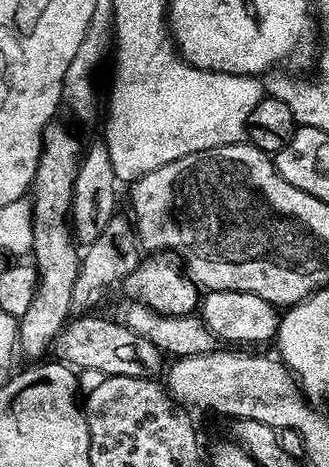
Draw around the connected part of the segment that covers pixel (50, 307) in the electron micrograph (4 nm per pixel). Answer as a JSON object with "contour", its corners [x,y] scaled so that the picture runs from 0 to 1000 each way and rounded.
{"contour":[[[161,257],[146,263],[134,278],[134,319],[122,325],[116,360],[109,362],[109,383],[97,388],[91,400],[91,430],[100,450],[100,531],[94,550],[103,555],[109,574],[109,632],[103,642],[79,660],[79,668],[55,685],[49,700],[49,728],[58,756],[76,758],[85,771],[122,771],[134,758],[161,747],[173,717],[195,700],[198,690],[210,687],[216,625],[225,621],[228,595],[243,580],[246,537],[225,516],[219,486],[213,482],[213,460],[219,456],[219,413],[225,411],[225,385],[243,358],[246,332],[231,330],[231,296],[219,289],[219,278],[207,270],[191,270],[182,257]]]}

